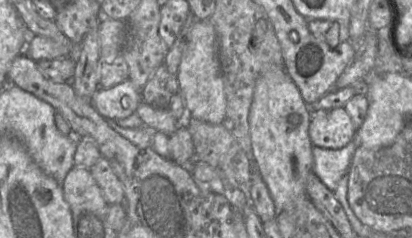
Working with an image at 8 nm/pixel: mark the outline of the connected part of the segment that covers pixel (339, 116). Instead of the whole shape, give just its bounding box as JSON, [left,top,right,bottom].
[308,107,357,149]

